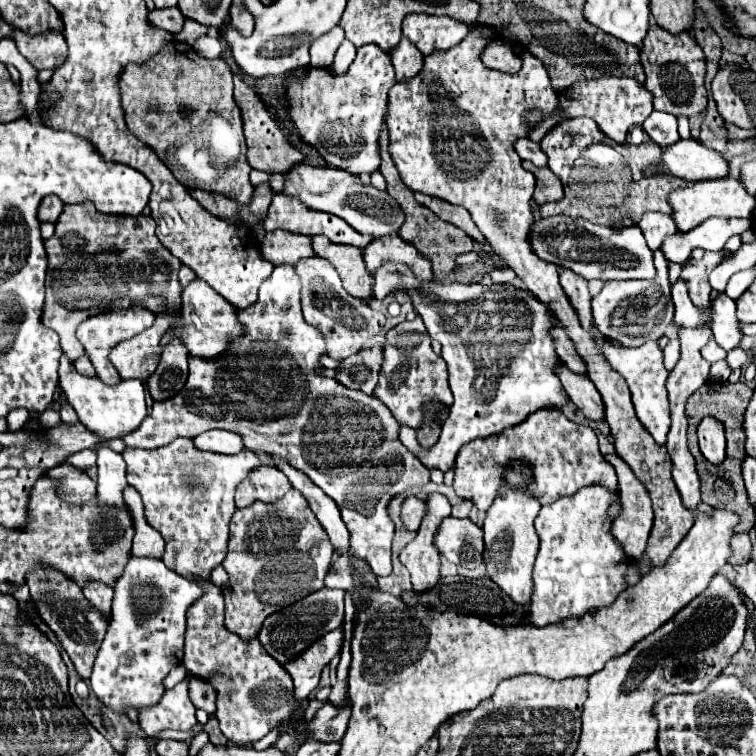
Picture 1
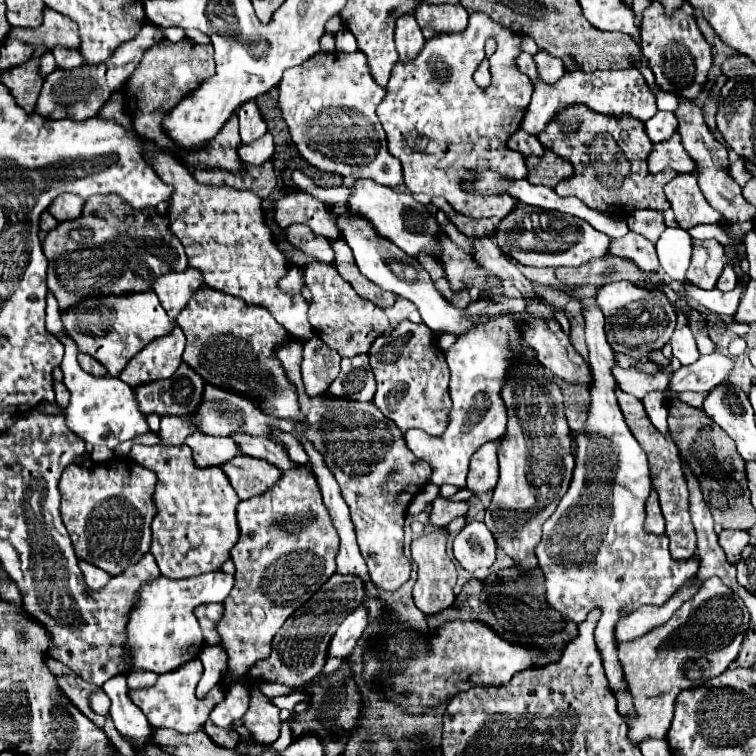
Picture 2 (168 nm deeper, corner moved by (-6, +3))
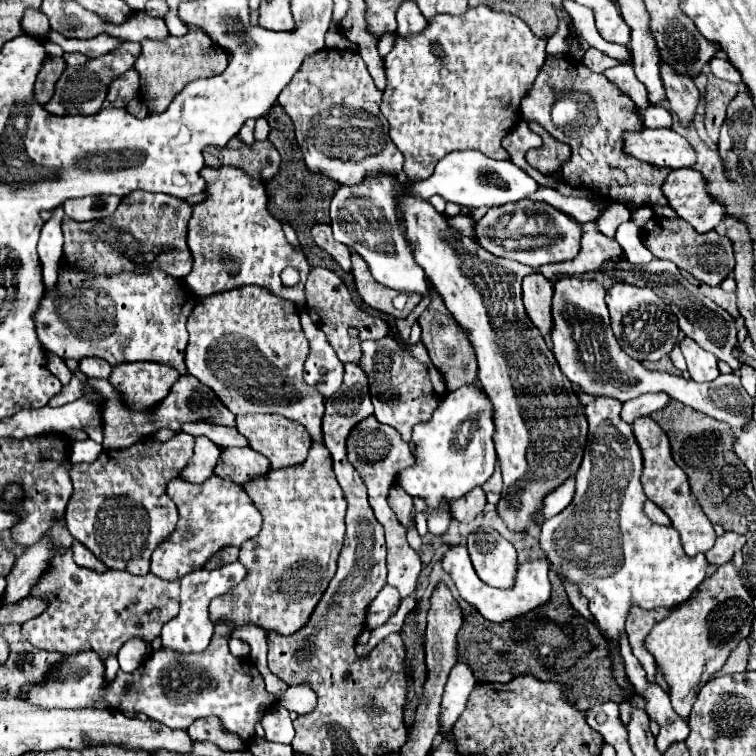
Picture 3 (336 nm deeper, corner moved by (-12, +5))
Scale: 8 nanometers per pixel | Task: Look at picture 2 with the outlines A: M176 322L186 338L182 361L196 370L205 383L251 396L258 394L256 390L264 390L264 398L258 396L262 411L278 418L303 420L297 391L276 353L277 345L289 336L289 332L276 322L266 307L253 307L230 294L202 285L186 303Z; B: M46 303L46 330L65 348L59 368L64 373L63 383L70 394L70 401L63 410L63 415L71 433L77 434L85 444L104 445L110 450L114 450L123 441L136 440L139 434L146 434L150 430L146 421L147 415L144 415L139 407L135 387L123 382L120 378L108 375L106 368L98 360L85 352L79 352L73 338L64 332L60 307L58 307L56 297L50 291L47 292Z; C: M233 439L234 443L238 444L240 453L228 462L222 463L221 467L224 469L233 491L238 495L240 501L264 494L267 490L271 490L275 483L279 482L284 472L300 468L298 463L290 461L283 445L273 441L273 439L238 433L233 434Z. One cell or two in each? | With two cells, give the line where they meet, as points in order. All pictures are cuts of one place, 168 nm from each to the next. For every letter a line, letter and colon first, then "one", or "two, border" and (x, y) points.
A: one
B: two, border (79, 352), (76, 357), (77, 362), (84, 370), (93, 375), (107, 375)
C: two, border (240, 453), (265, 459), (283, 472)

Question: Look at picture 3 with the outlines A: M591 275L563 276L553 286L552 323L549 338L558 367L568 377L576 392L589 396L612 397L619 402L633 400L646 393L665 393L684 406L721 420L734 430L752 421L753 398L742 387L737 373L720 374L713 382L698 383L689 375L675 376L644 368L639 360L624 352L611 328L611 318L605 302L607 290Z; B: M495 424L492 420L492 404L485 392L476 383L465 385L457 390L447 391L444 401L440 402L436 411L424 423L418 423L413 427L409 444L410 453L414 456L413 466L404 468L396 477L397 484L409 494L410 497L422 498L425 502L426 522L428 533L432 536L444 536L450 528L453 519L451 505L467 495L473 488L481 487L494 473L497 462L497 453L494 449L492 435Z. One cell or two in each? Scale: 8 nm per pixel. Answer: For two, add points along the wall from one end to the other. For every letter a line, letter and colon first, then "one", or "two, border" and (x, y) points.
A: one
B: one

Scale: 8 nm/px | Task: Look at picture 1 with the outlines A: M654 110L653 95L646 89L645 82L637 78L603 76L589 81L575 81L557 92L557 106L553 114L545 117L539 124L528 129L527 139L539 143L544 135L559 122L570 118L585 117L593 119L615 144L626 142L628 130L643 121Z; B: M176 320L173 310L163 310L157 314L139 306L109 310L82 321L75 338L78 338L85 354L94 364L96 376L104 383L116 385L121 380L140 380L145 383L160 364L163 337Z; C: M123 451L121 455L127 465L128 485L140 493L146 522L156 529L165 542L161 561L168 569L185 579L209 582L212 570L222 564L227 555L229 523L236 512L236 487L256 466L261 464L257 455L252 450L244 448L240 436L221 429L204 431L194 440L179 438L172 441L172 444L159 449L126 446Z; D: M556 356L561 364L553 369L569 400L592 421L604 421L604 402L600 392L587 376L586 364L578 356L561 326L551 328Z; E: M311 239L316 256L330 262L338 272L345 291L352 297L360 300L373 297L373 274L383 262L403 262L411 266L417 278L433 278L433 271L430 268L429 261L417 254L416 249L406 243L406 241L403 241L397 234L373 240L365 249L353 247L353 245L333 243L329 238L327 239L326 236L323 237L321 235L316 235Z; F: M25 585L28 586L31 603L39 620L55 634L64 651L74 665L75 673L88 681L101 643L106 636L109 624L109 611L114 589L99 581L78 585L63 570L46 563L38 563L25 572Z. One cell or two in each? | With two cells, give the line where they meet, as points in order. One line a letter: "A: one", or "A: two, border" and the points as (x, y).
A: one
B: two, border (155, 314), (153, 322), (147, 328), (122, 340), (109, 352), (109, 361), (121, 379)
C: two, border (193, 440), (192, 445), (200, 451), (234, 454), (244, 449)
D: two, border (561, 364), (565, 364), (573, 372), (586, 374)
E: two, border (363, 249), (364, 266), (372, 276)
F: two, border (82, 586), (83, 594), (107, 615)

